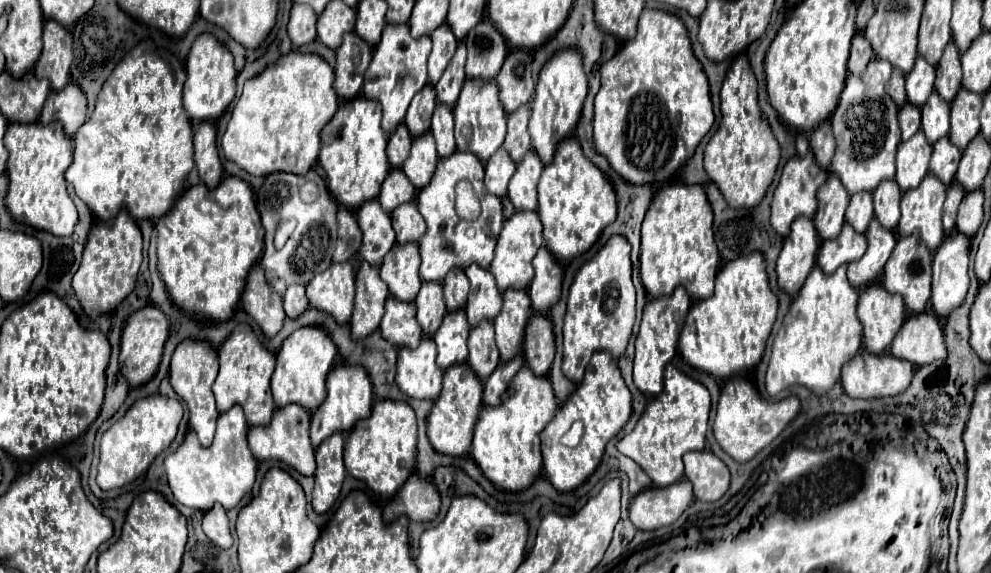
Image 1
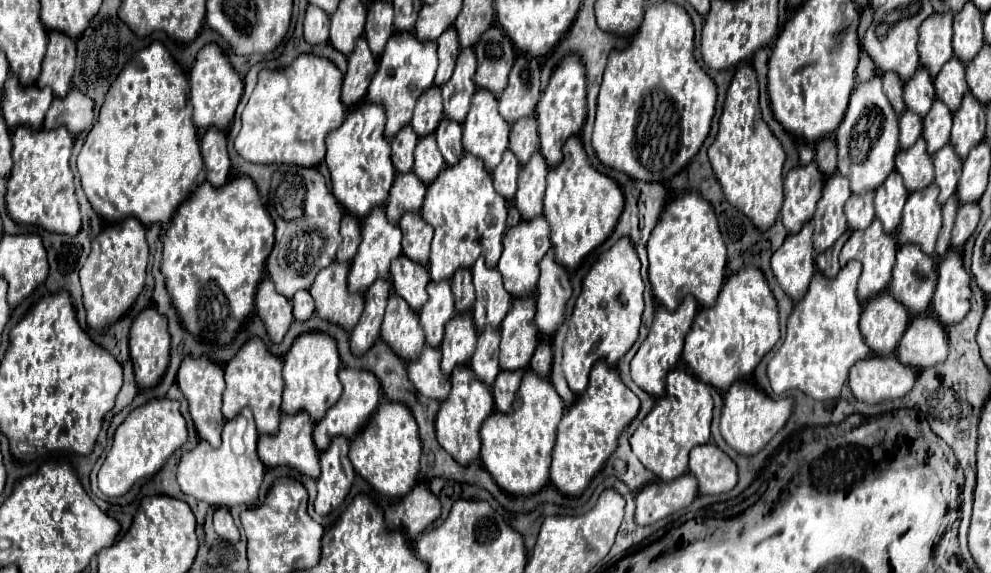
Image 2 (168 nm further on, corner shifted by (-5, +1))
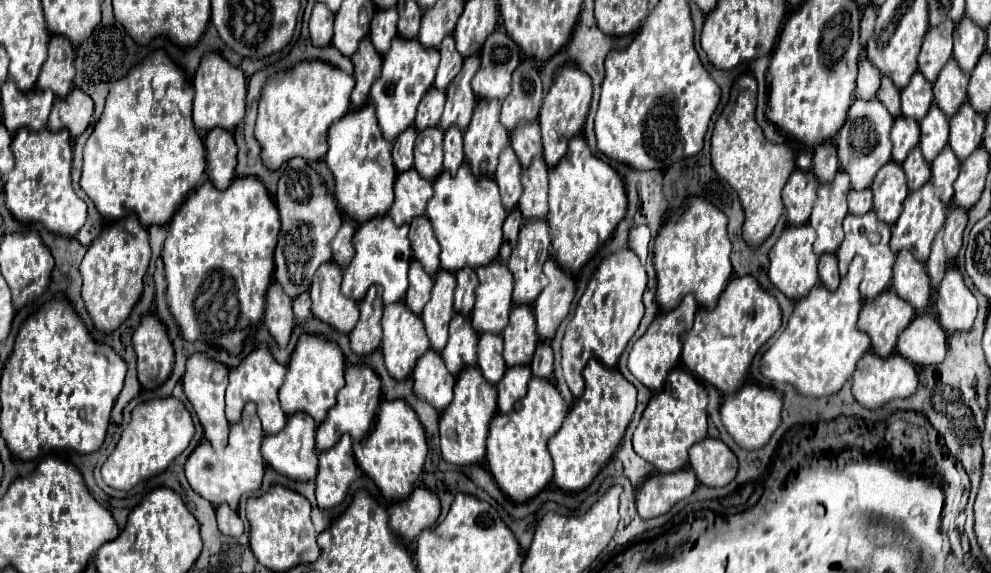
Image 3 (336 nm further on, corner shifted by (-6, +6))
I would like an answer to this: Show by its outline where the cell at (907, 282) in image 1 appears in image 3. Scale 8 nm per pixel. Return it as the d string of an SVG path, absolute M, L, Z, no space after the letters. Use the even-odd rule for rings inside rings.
M908 249L900 251L894 265L892 289L908 301L916 311L922 311L930 301L930 277L924 263L920 263Z

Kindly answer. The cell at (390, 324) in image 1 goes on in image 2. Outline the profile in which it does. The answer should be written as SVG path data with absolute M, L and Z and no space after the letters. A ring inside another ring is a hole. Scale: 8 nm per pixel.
M397 294L389 296L385 318L381 324L381 340L399 354L405 362L419 358L425 346L425 334L419 324L419 316Z

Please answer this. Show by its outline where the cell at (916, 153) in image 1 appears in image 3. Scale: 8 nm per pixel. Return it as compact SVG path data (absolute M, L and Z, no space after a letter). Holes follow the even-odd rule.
M914 147L914 149L908 153L908 157L906 157L906 161L902 163L902 167L904 167L904 173L906 173L906 177L908 177L908 189L910 189L910 191L914 191L914 189L918 189L920 185L924 185L926 181L930 181L930 165L924 161L922 151L920 151L918 147Z

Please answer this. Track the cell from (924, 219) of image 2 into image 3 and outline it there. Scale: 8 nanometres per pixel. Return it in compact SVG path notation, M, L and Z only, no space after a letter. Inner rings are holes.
M928 181L926 185L922 185L920 189L912 191L906 201L904 201L904 209L894 225L894 231L892 231L892 239L890 239L890 249L894 253L902 251L902 249L912 249L914 255L926 263L928 259L928 253L930 253L930 245L932 245L932 239L934 235L938 233L938 229L944 225L944 219L946 219L946 205L940 201L940 197L936 197L936 189L934 185Z

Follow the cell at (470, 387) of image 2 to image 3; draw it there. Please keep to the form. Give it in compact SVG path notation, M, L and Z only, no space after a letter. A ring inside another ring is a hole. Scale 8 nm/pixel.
M466 365L454 385L454 399L440 417L440 451L448 463L472 465L484 461L488 421L496 413L496 389L484 381L476 365Z

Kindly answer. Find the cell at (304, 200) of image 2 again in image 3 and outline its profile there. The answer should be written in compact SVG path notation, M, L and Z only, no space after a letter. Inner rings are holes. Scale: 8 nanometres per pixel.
M300 157L288 161L288 167L284 169L278 181L276 207L280 213L282 229L278 245L274 249L274 277L294 299L310 289L312 275L316 273L316 269L322 263L332 261L330 243L342 225L342 213L324 179Z

